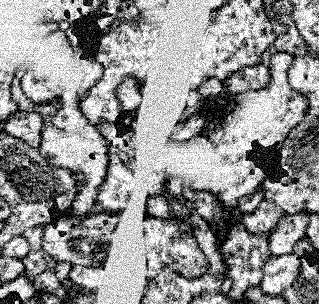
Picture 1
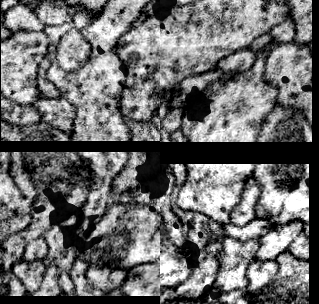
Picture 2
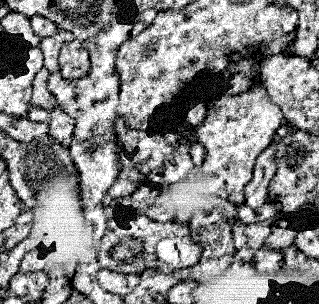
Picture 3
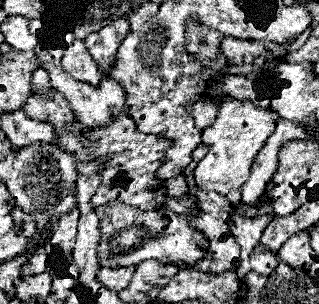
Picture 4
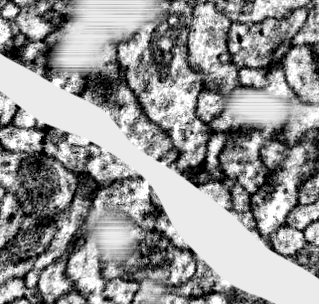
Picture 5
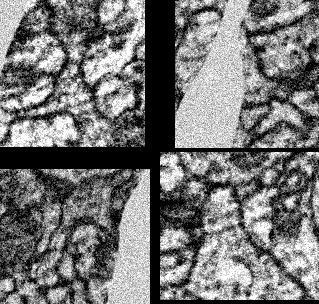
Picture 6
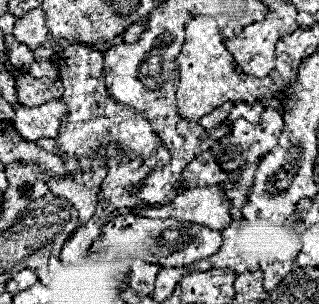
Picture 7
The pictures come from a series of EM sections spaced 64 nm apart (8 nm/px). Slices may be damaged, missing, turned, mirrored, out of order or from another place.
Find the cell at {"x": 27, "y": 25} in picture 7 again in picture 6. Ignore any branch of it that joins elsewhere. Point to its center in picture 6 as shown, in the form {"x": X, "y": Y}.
{"x": 166, "y": 171}

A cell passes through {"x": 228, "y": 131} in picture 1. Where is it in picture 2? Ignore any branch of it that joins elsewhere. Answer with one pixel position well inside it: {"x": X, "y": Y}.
{"x": 223, "y": 119}

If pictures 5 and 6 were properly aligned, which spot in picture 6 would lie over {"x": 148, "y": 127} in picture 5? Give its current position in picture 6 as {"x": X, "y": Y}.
{"x": 281, "y": 280}

